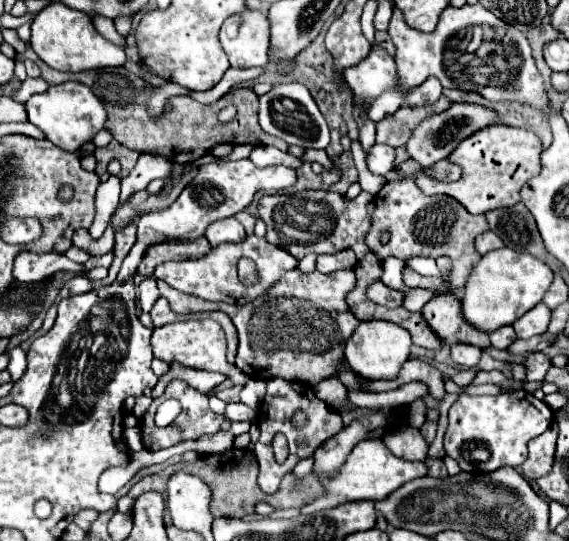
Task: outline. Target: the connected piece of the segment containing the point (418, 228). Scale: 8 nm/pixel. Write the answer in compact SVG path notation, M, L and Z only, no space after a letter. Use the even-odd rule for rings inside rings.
M412 159L404 161L404 163L398 167L398 172L402 175L402 181L386 183L386 185L380 189L380 193L376 195L376 201L374 201L376 207L374 207L372 221L370 221L370 231L366 233L366 245L370 247L370 251L372 251L380 261L384 261L384 259L388 259L388 257L398 257L398 259L406 261L406 259L418 257L418 255L420 255L420 257L432 257L432 259L442 257L442 255L450 257L450 259L452 259L452 269L450 269L450 273L444 277L444 281L448 283L448 287L442 289L442 291L434 291L434 295L440 295L440 293L444 293L444 291L456 293L458 289L464 287L466 277L468 277L472 265L476 265L476 261L480 261L480 253L476 253L476 247L474 247L474 237L480 235L480 233L484 233L484 231L488 231L488 221L486 221L484 215L472 215L472 213L468 213L468 211L466 211L458 201L454 201L452 197L446 197L446 195L432 195L432 197L428 197L428 195L424 195L424 193L416 187L416 183L414 183L413 176L418 171L424 171L424 173L434 177L434 179L444 182L454 182L460 177L460 167L454 163L450 163L447 159L438 161L428 169L420 167L416 161L412 163ZM384 229L390 231L390 237L392 237L392 239L388 241L388 245L382 245L382 243L380 243L380 233L382 233Z

